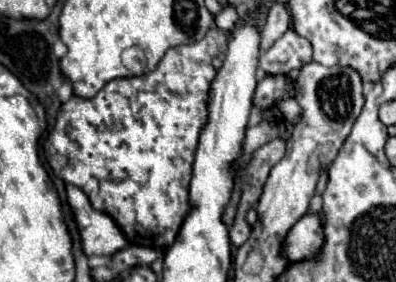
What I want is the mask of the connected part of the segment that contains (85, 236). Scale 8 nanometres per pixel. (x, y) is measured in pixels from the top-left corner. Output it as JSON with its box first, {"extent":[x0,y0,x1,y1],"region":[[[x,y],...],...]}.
{"extent":[67,184,129,256],"region":[[[69,184],[67,200],[73,208],[75,222],[81,234],[83,252],[87,256],[113,256],[121,248],[129,246],[117,222],[109,214],[95,210],[85,192],[81,192],[81,188]]]}

